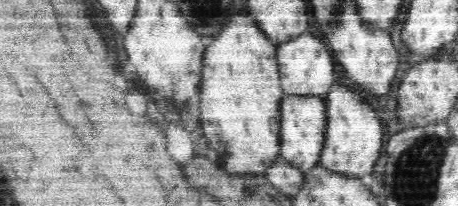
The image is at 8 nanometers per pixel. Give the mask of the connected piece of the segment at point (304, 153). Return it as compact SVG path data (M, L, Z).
M286 96L281 108L283 125L281 125L281 160L308 173L320 164L320 156L327 142L329 104L324 97L290 97Z

